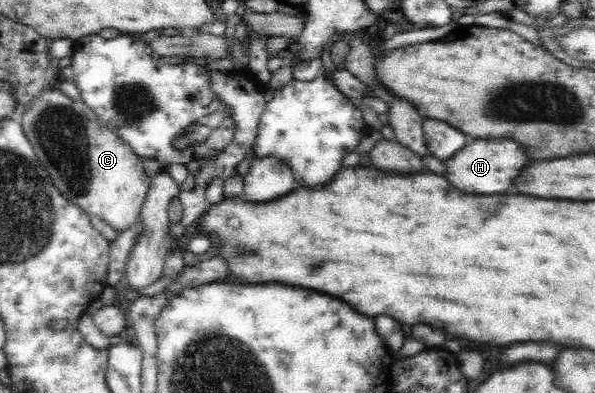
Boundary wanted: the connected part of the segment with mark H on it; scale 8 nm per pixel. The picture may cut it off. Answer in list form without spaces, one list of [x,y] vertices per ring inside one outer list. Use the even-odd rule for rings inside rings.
[[[470,140],[466,147],[456,151],[453,157],[443,161],[444,178],[451,187],[467,194],[491,195],[511,192],[510,183],[517,172],[531,159],[524,154],[517,142],[509,140]]]

